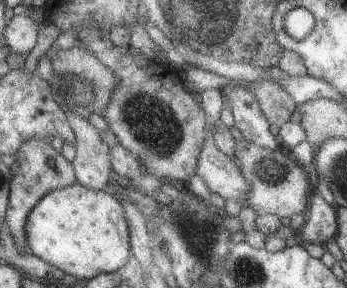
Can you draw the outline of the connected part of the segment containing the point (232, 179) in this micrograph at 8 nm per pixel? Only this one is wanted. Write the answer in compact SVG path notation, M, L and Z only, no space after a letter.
M207 130L201 147L194 174L204 180L208 192L224 199L242 201L246 199L248 184L234 165L215 145L212 132Z

